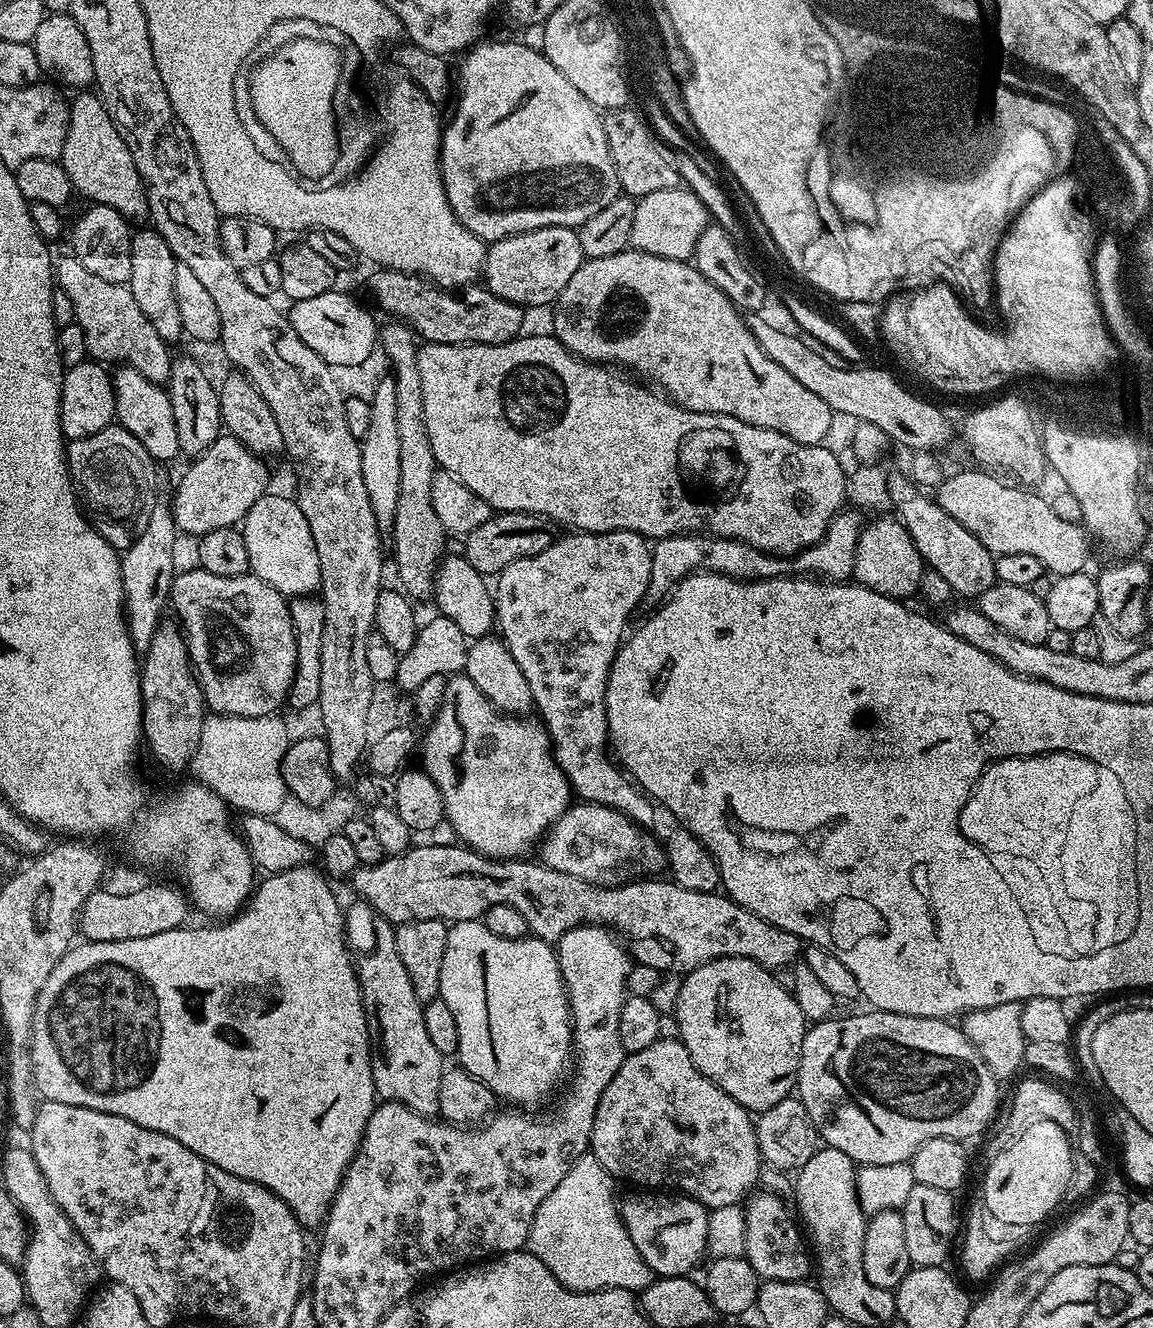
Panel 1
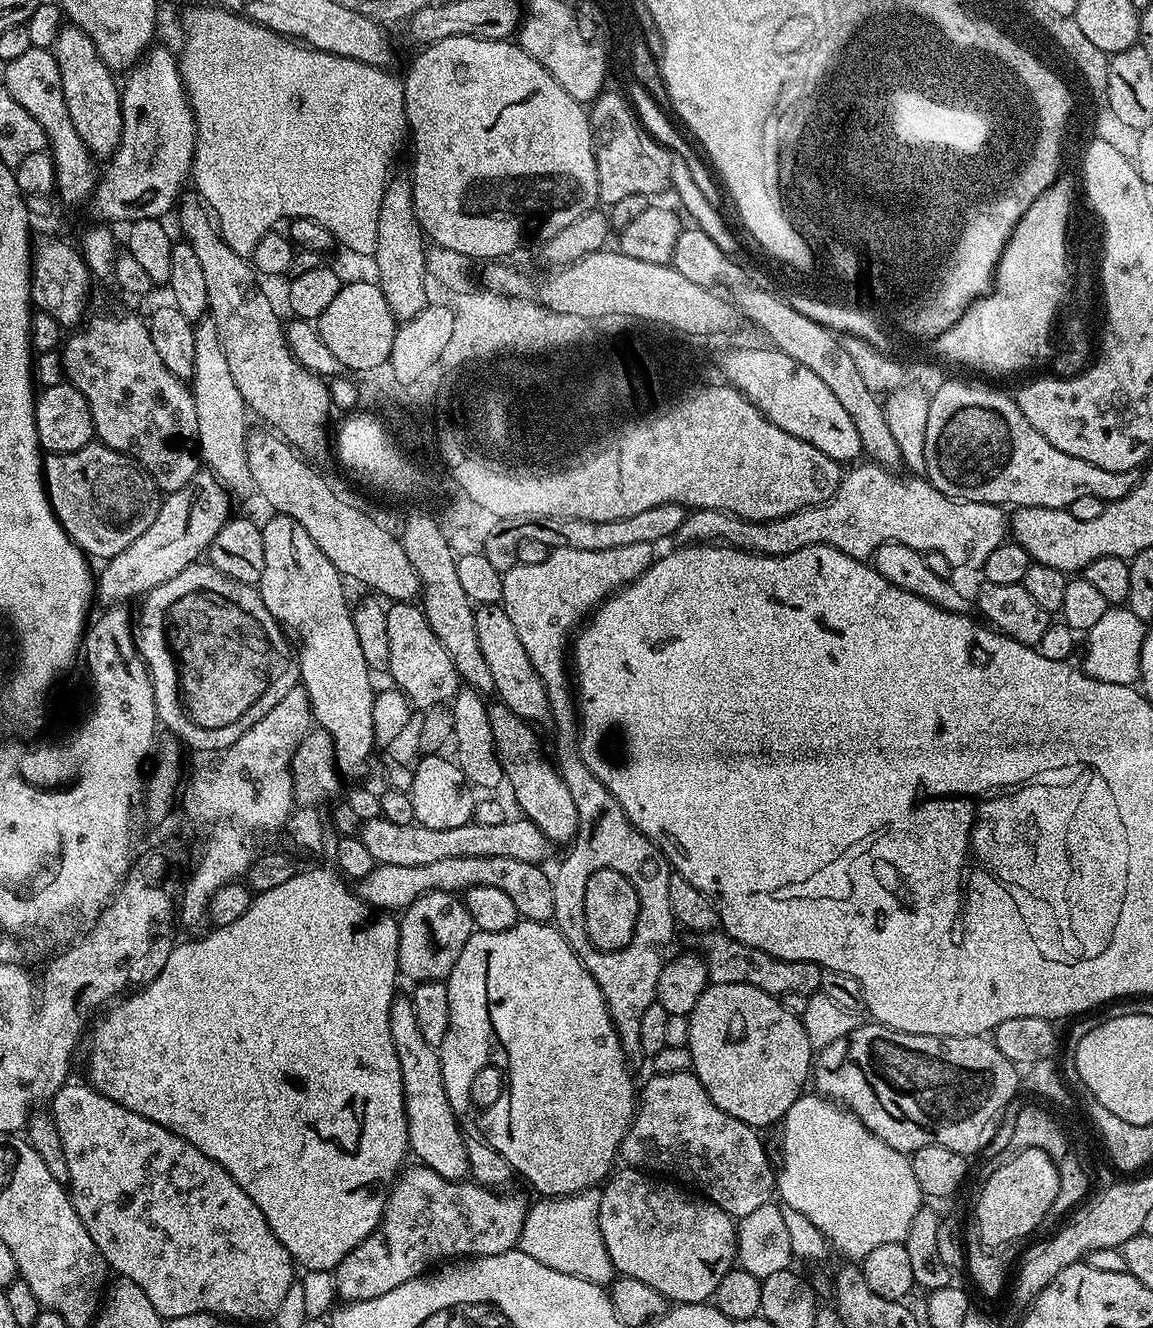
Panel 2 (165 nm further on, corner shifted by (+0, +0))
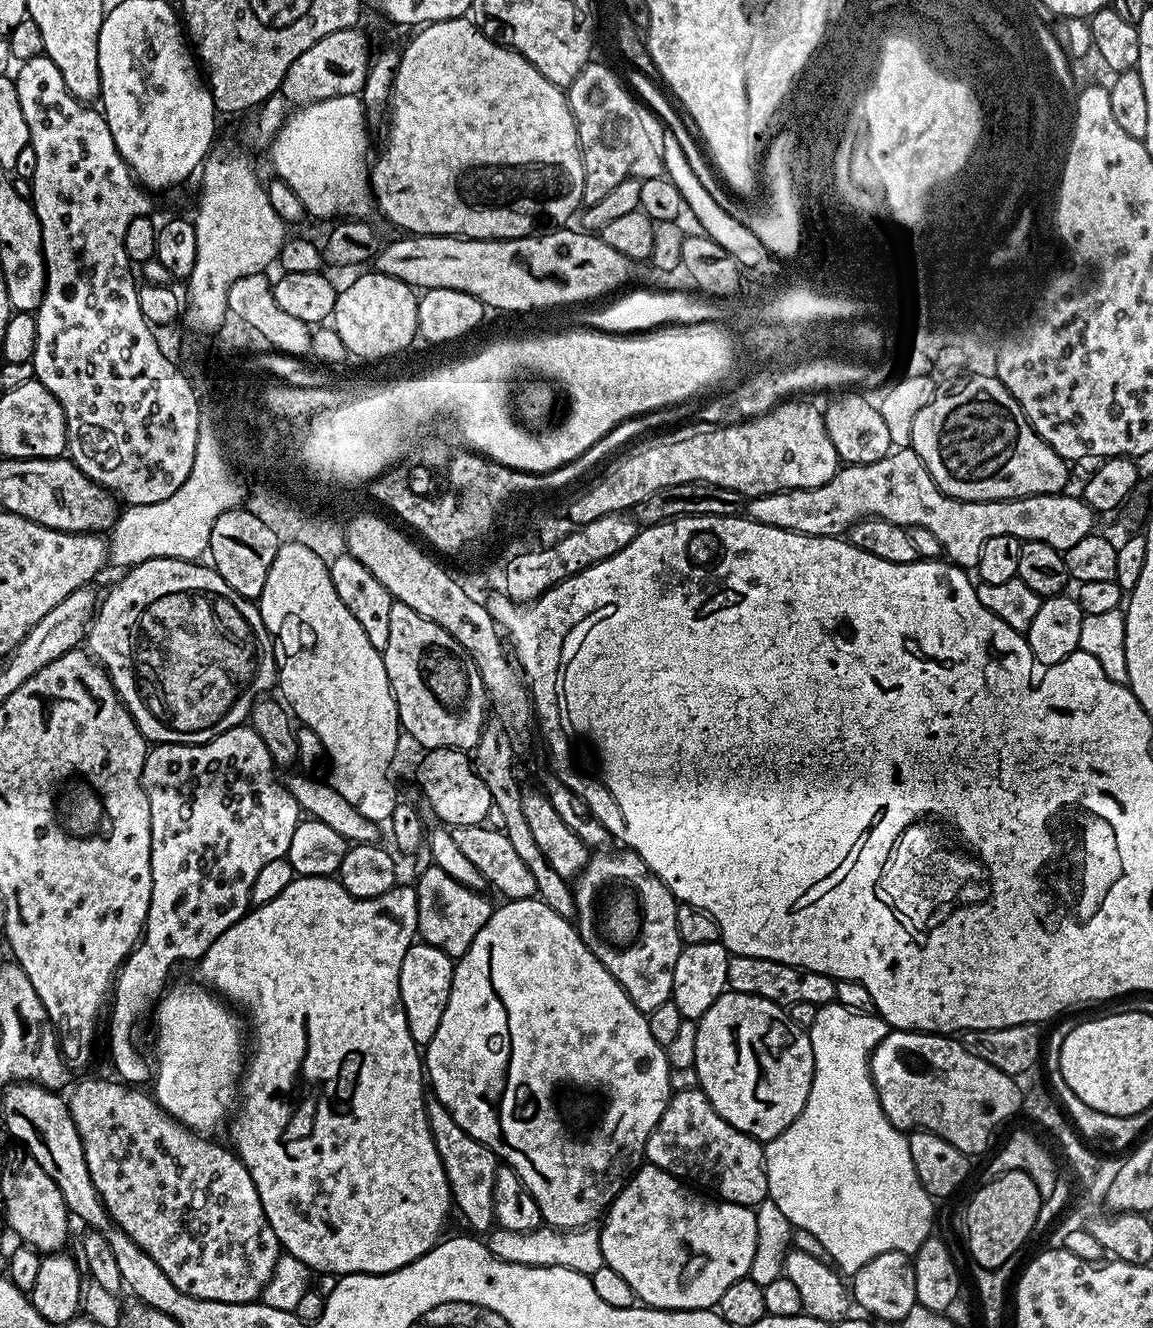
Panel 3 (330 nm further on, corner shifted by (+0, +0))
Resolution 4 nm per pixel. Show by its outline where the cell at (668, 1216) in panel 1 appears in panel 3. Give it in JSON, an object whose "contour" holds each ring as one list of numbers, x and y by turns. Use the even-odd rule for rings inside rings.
{"contour":[[647,1162,637,1168,635,1174,626,1182,623,1190,616,1195,612,1205,604,1213,599,1229,602,1254,604,1255,606,1267,614,1270,630,1285,630,1290,634,1290,636,1299,641,1305,650,1308,665,1308,671,1312,677,1312,678,1310,702,1310,703,1308,715,1309,719,1305,722,1294,726,1294,727,1288,734,1286,734,1282,747,1277,750,1270,750,1262,754,1262,754,1249,758,1246,758,1218,756,1217,755,1208,747,1208,741,1204,726,1202,719,1198,709,1198,703,1191,693,1190,685,1181,679,1180,677,1176,672,1176,666,1170,662,1170,658,1166]]}

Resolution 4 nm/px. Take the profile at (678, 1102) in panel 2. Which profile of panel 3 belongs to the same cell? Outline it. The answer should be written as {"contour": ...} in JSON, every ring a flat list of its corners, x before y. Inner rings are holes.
{"contour":[[700,1087,682,1090,673,1095,658,1126,646,1142,644,1155,647,1163,666,1170,670,1175,677,1176,679,1180,685,1181,697,1189,707,1190,713,1197,726,1202,755,1208,763,1200,768,1199,764,1144,755,1140,750,1134,730,1126,730,1122,726,1122,726,1118,722,1118,722,1114,718,1114,718,1110,714,1110,714,1106,710,1106,710,1098,706,1098,706,1094]]}

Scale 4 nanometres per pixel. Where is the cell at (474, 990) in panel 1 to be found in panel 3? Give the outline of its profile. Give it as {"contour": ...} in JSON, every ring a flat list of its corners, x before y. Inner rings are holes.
{"contour":[[539,898,509,900,501,905,501,908,500,905,493,907,486,926,482,926,482,930,478,930,478,938,470,942,470,950,466,950,466,954,455,961,450,1002,446,1002,438,1031,422,1052,426,1080,435,1100,450,1110,450,1118,454,1118,454,1122,458,1122,458,1126,462,1126,470,1138,489,1148,507,1167,515,1170,518,1178,522,1178,547,1227,561,1230,586,1228,595,1225,603,1217,626,1182,645,1163,646,1142,674,1095,670,1084,673,1068,668,1064,665,1048,654,1042,645,1012,630,1002,630,994,622,990,614,974,610,974,610,970,602,966,586,942,582,942,580,932,571,919,562,917]]}

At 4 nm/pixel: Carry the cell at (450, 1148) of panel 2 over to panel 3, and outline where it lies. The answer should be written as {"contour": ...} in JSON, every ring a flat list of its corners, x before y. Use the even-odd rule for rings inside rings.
{"contour":[[435,1098,428,1100,428,1121,430,1134,434,1134,434,1146,438,1146,438,1158,442,1158,442,1166,446,1170,446,1178,450,1182,452,1203,455,1211,469,1224,476,1234,487,1234,492,1231,494,1218,494,1178,498,1167,498,1157,486,1146,482,1146,454,1118,450,1118,450,1110,442,1106]]}

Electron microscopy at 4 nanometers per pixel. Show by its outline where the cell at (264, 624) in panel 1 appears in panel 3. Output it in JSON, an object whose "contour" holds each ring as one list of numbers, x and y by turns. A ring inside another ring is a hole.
{"contour":[[154,558,141,564,133,564,121,576,124,577,105,596,103,593,102,599,99,601,96,615,93,616,91,624,88,625,86,648,92,659,112,679,112,685,118,698,134,718,134,722,145,740,153,745,204,744,218,738,218,734,222,734,226,730,241,727,249,719,252,704,265,694,271,693,278,680,278,656,274,651,272,635,269,634,262,622,259,607,253,601,247,600,242,594,230,590,230,586,226,586,226,578,222,578,222,574,218,574,215,568,204,562]]}

